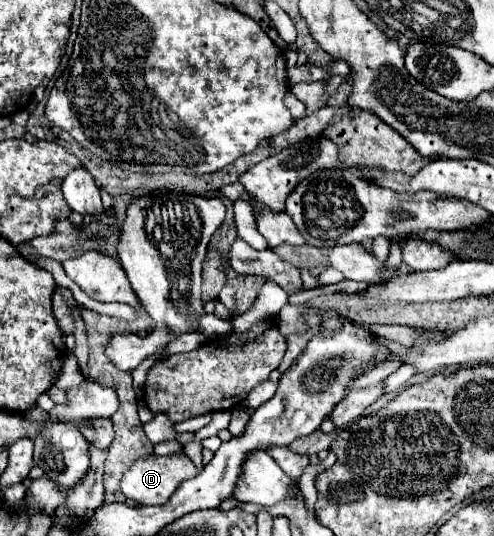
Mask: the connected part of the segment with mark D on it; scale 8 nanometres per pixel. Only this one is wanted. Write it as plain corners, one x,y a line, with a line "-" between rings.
148,455
146,459
136,461
122,477
122,493
128,499
134,499
138,505
164,505
170,495
186,481
194,479
200,469
190,461
188,455
168,455
168,459
160,455

